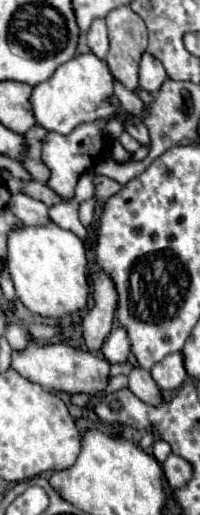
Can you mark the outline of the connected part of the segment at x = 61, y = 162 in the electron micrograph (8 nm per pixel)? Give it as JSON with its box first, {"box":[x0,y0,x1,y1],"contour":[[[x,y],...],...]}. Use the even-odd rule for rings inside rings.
{"box":[42,120,108,200],"contour":[[[104,120],[90,122],[90,124],[80,124],[78,128],[74,128],[66,136],[56,134],[56,132],[48,134],[48,138],[44,142],[44,148],[42,148],[42,160],[50,168],[52,176],[50,176],[50,180],[46,184],[56,194],[60,194],[62,198],[70,200],[72,194],[74,194],[74,186],[76,186],[80,174],[108,156],[108,136],[104,134],[104,124],[106,124]]]}

